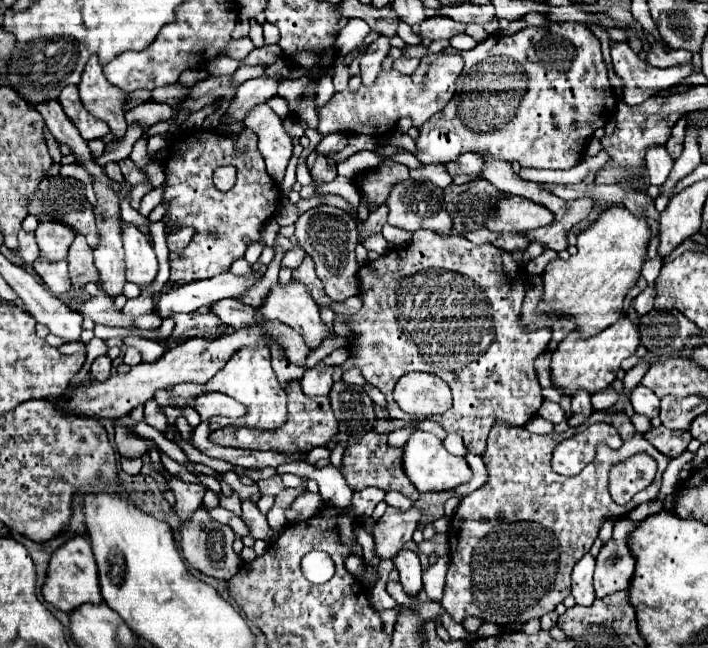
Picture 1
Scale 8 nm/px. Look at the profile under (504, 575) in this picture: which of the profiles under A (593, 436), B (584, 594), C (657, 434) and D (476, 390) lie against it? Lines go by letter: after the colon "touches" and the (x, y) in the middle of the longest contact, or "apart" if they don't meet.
A: touches (596, 449)
B: touches (572, 570)
C: touches (655, 447)
D: touches (492, 428)

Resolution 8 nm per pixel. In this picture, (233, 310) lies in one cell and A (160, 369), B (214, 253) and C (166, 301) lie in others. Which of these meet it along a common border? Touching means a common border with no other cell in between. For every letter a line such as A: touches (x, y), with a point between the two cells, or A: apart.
A: touches (243, 329)
B: apart
C: touches (224, 298)

